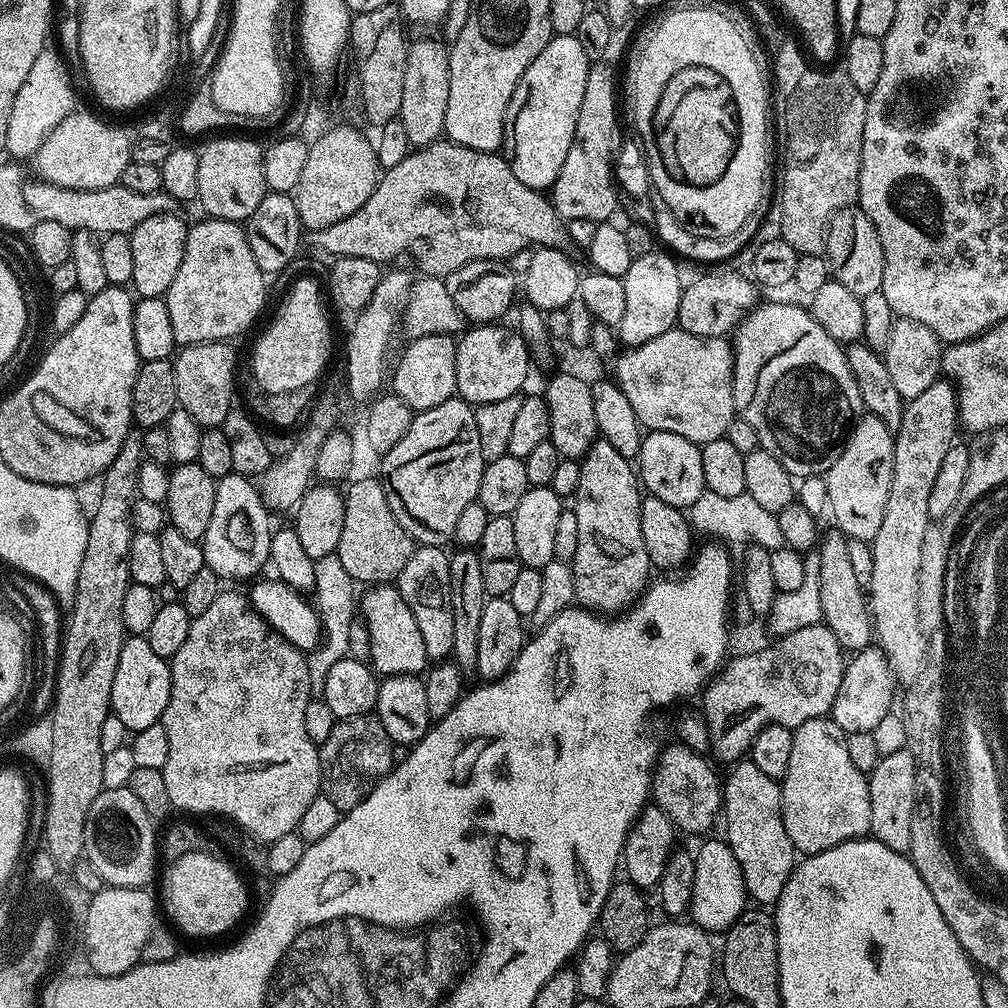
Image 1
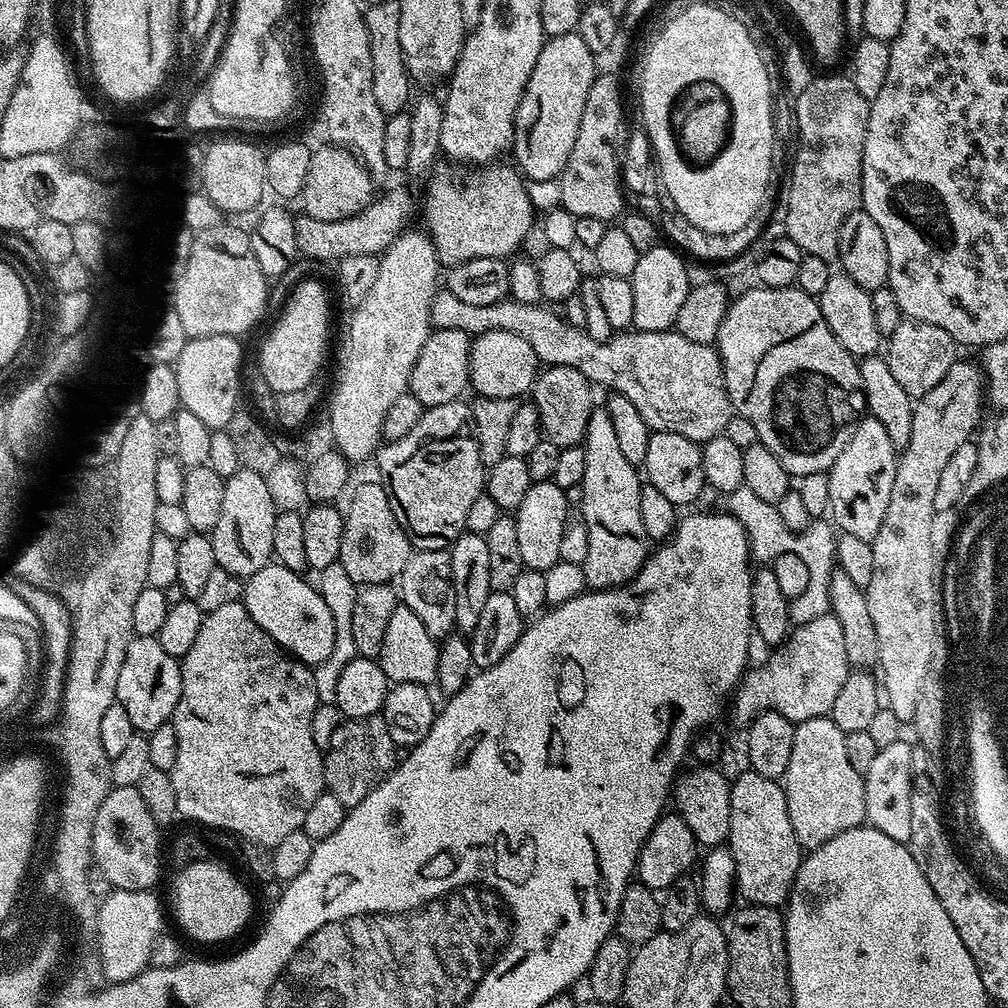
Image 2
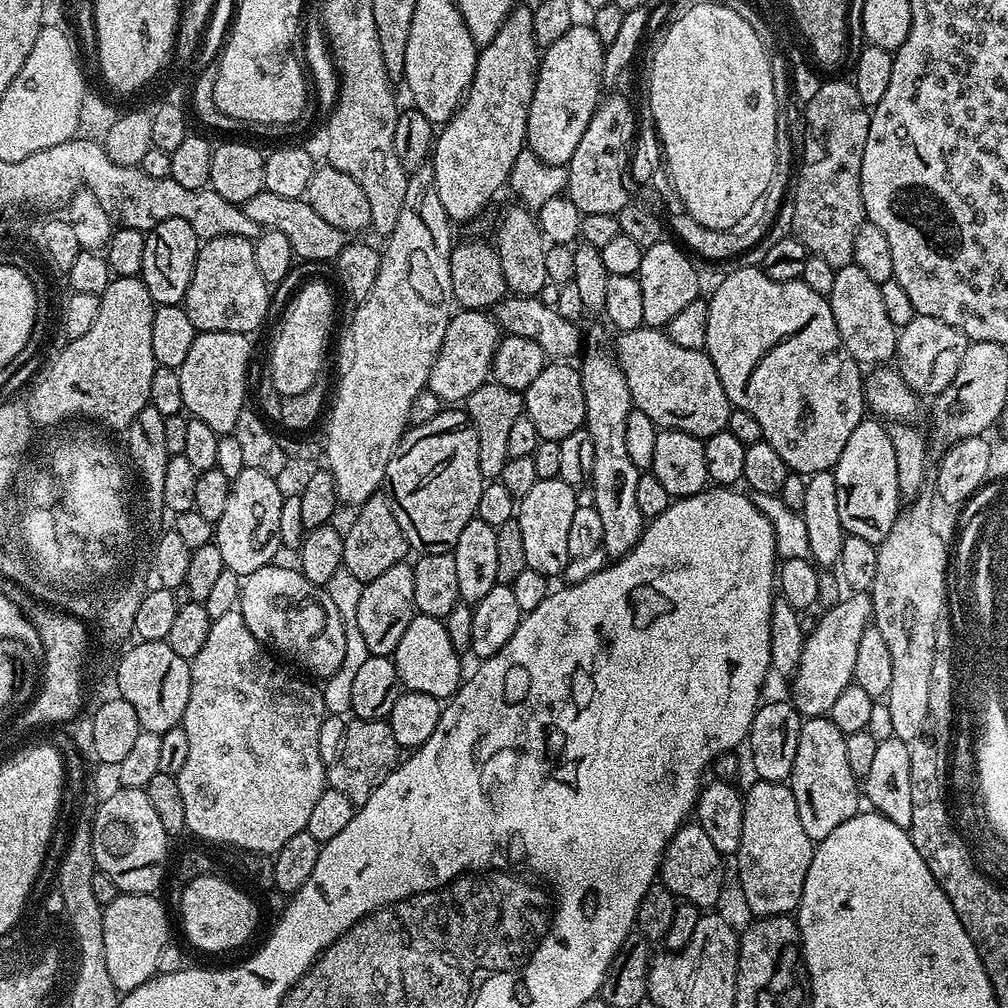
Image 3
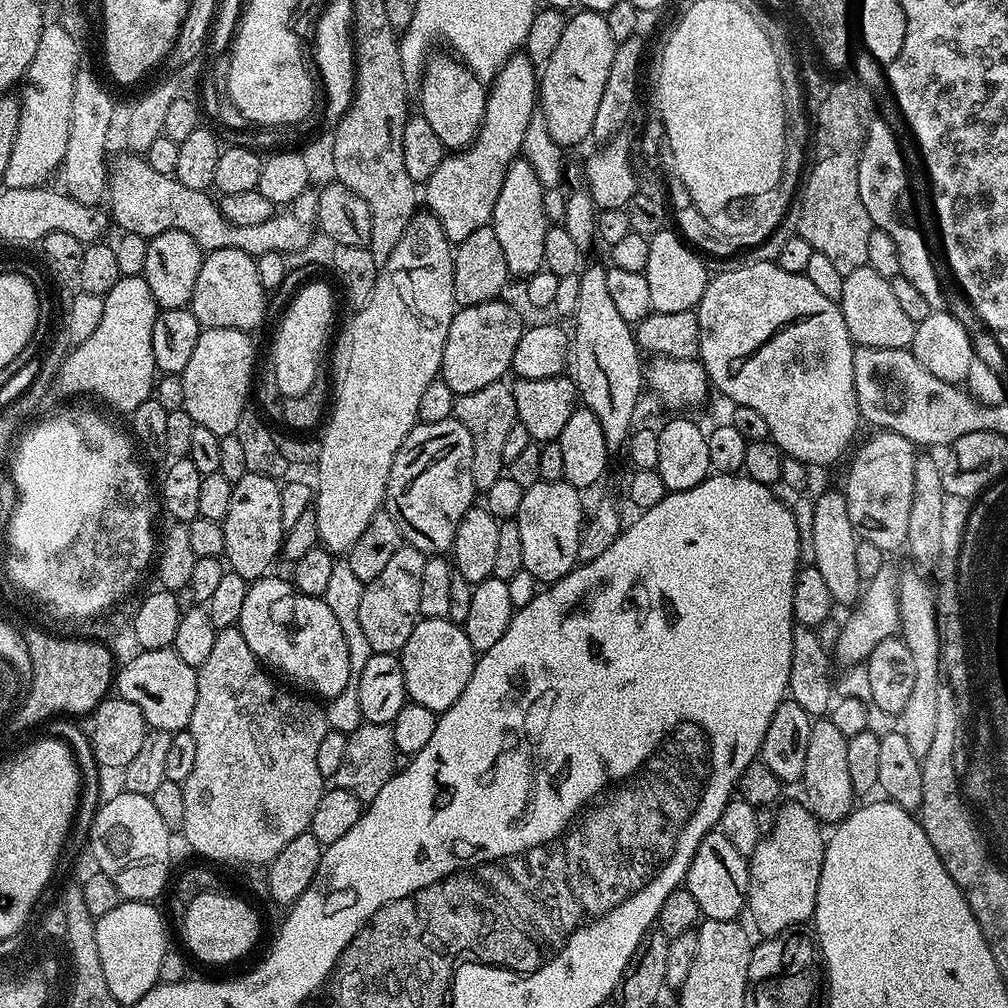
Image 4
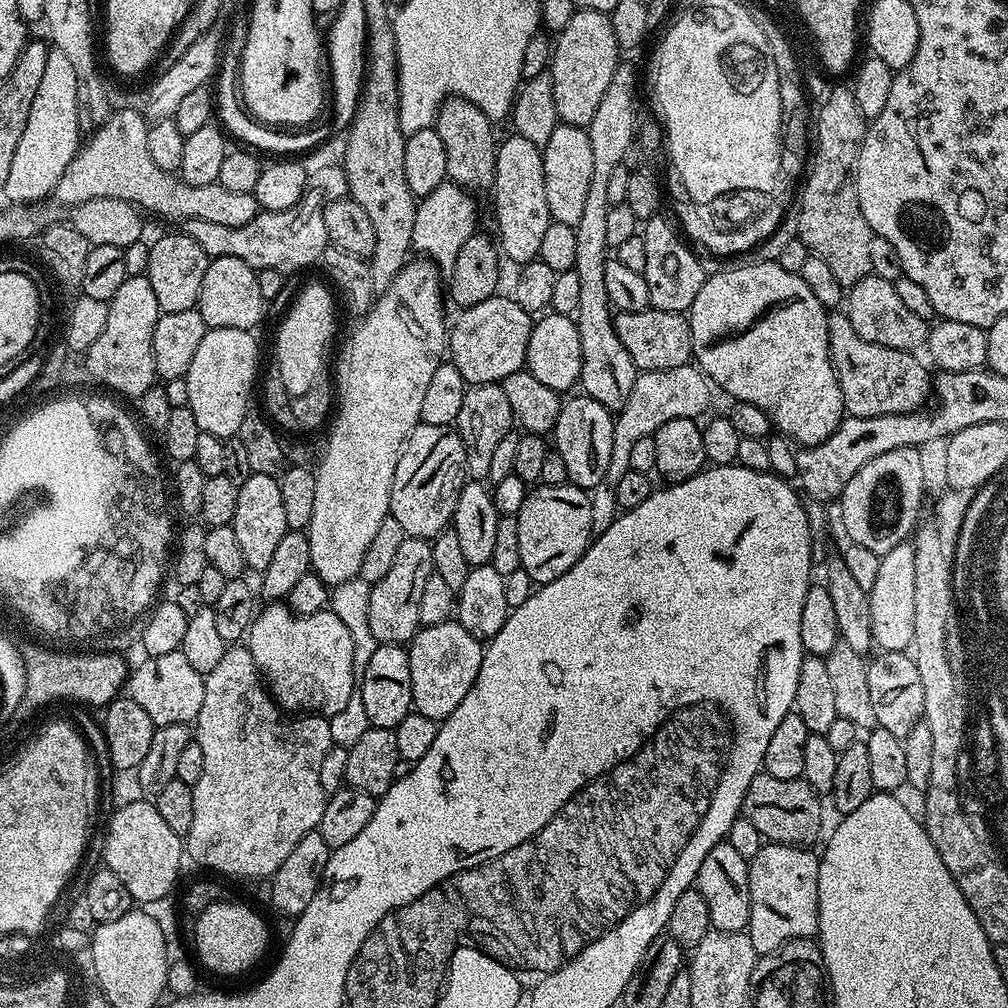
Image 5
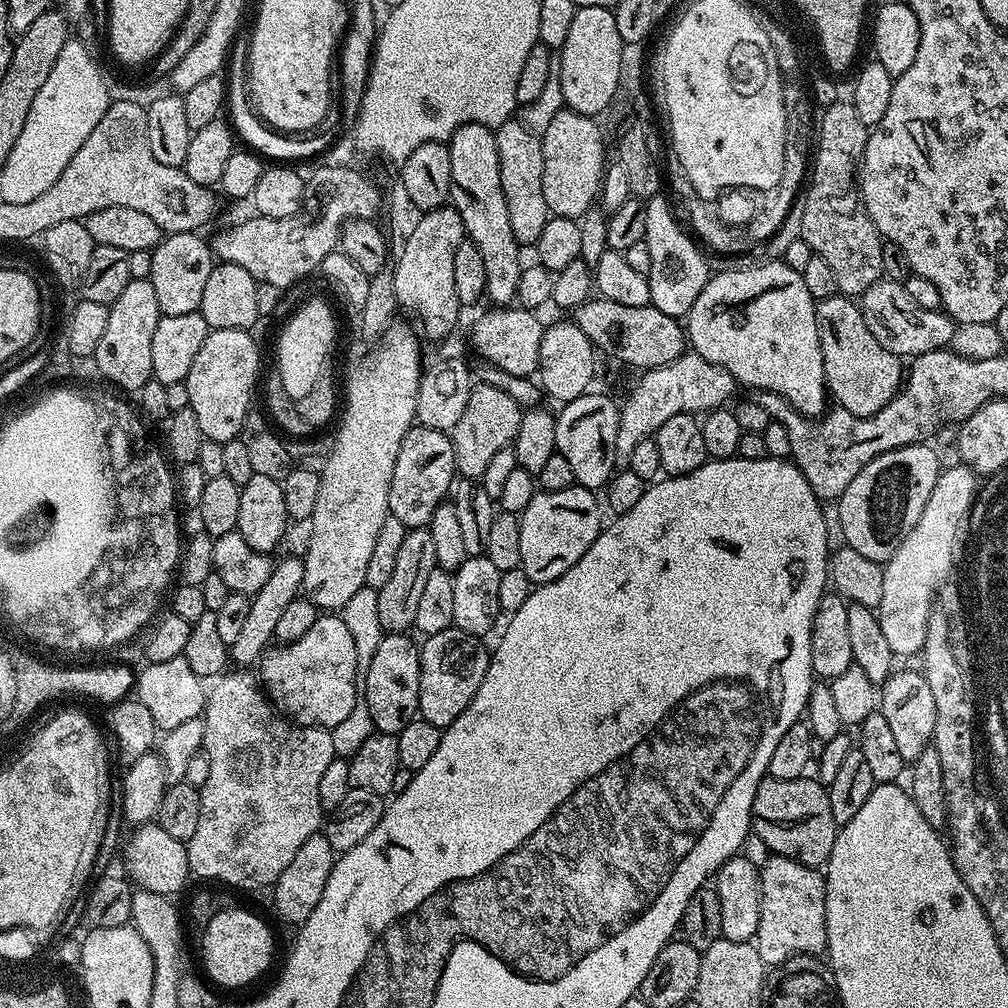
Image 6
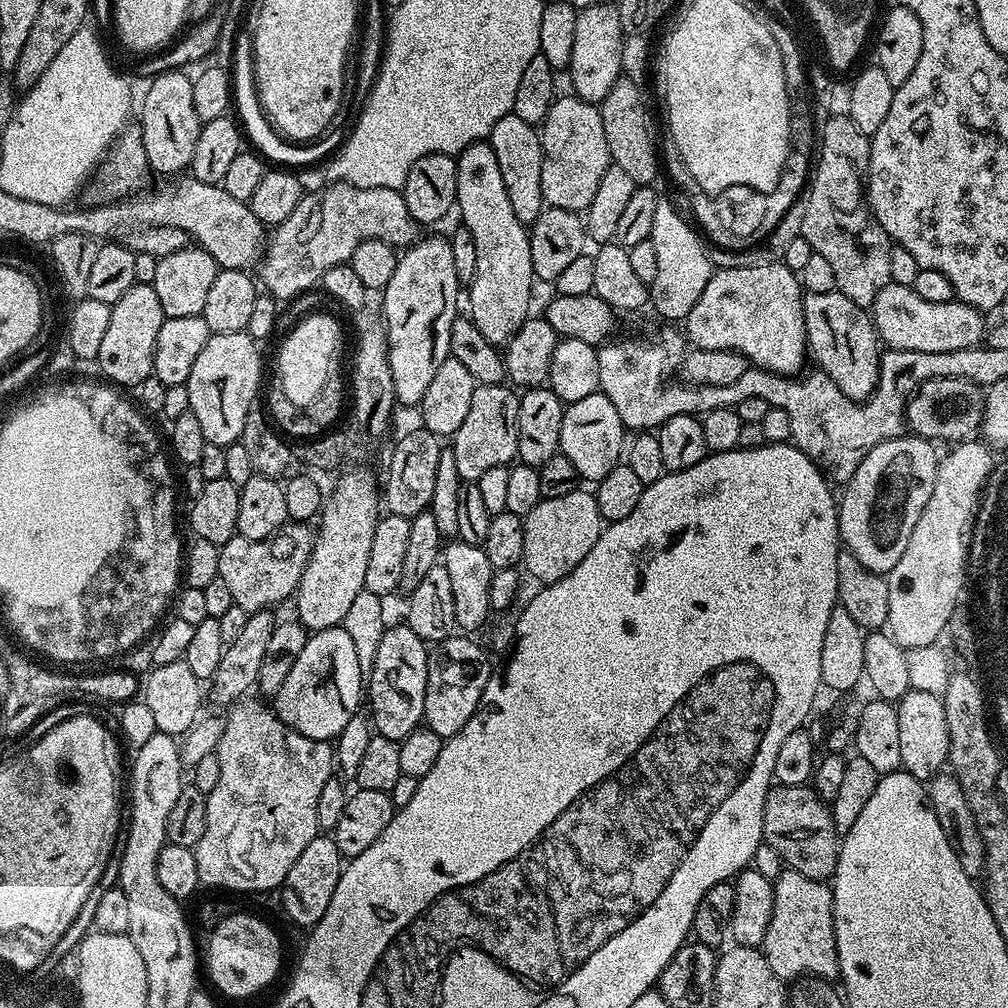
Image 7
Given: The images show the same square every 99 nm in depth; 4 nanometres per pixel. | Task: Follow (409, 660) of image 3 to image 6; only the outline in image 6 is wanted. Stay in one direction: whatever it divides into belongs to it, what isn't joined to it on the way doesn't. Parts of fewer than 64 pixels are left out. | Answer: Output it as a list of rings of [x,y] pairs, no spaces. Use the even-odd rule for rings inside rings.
[[[456,627],[442,630],[436,636],[427,637],[426,642],[420,644],[420,710],[419,715],[427,718],[431,724],[447,726],[455,722],[458,714],[470,706],[478,686],[482,686],[482,678],[488,669],[489,653],[484,652],[485,641],[478,636],[471,636]]]

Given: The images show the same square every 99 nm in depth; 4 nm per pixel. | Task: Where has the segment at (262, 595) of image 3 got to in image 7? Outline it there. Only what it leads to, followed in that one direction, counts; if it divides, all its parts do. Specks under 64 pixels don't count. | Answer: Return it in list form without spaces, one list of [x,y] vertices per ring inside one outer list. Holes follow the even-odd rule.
[[[343,626],[309,635],[306,646],[302,646],[302,654],[298,654],[290,674],[286,674],[286,682],[282,682],[282,690],[278,690],[274,704],[282,713],[284,724],[296,727],[298,734],[306,734],[306,738],[323,738],[332,742],[342,734],[346,722],[350,722],[350,718],[354,718],[362,708],[358,653]],[[300,708],[308,708],[308,725],[296,721],[300,716]]]

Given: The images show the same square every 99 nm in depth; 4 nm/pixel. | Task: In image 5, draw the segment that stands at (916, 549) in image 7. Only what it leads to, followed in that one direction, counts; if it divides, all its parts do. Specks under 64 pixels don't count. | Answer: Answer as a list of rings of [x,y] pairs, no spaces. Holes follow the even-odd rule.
[[[905,542],[883,553],[878,578],[868,592],[872,643],[880,652],[908,652],[914,638],[914,547]]]

